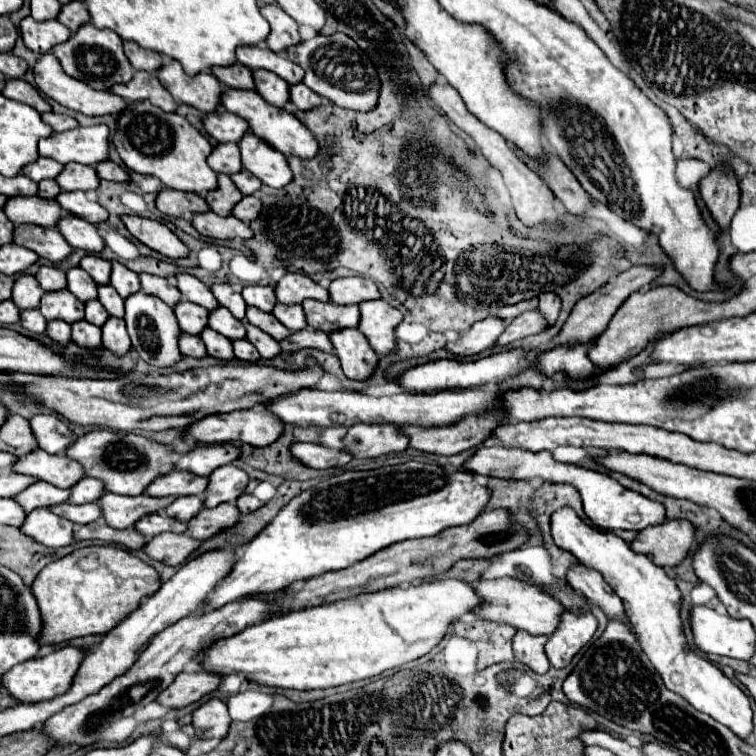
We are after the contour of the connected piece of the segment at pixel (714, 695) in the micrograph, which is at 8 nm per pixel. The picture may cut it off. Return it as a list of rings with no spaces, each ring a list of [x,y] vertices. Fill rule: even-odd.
[[[568,508],[558,510],[556,514],[552,514],[550,524],[552,524],[554,542],[560,548],[572,552],[580,562],[576,570],[572,570],[572,574],[566,576],[568,584],[574,590],[582,592],[590,602],[598,604],[606,614],[606,618],[620,620],[632,632],[636,630],[642,650],[650,658],[652,666],[660,672],[668,690],[672,690],[674,694],[680,694],[696,710],[712,716],[714,720],[730,728],[738,738],[748,742],[748,738],[752,736],[750,700],[734,682],[730,682],[730,678],[726,678],[718,670],[718,666],[714,666],[710,660],[694,654],[688,648],[686,638],[682,634],[682,622],[680,622],[680,590],[674,578],[670,578],[664,572],[664,568],[652,566],[652,560],[646,554],[634,552],[622,538],[614,536],[612,532],[600,532],[588,526],[586,522],[582,522],[574,510],[568,510]]]

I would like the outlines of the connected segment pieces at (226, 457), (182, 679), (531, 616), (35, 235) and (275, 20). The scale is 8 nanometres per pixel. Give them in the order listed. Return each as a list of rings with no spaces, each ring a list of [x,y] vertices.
[[[210,444],[210,446],[196,446],[188,454],[184,454],[174,466],[196,476],[208,476],[218,466],[230,464],[238,458],[240,450],[234,444]]]
[[[180,672],[176,680],[160,692],[156,702],[166,708],[184,708],[196,700],[200,700],[204,694],[210,694],[218,688],[222,676],[218,674],[204,674],[204,672]]]
[[[504,576],[504,578],[494,578],[494,580],[486,580],[480,578],[478,586],[476,586],[476,594],[482,600],[480,606],[476,606],[472,612],[488,622],[496,622],[496,624],[510,624],[518,630],[526,630],[530,634],[552,634],[560,616],[560,604],[546,594],[544,590],[540,590],[538,586],[520,580],[520,578],[512,578],[512,576]]]
[[[36,224],[16,226],[12,242],[36,252],[38,256],[46,258],[52,264],[60,262],[72,252],[72,246],[68,246],[68,242],[62,238],[62,234],[56,228],[44,228]]]
[[[278,4],[260,6],[260,12],[270,22],[270,34],[266,38],[266,46],[270,50],[284,52],[288,46],[294,46],[300,42],[298,24],[284,10],[280,10]]]

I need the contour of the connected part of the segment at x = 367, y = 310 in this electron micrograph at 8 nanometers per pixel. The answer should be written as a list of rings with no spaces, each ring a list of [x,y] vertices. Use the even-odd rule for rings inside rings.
[[[368,300],[360,302],[360,332],[368,338],[372,348],[378,354],[388,354],[396,346],[394,328],[402,320],[402,312],[394,306],[390,306],[386,300]]]

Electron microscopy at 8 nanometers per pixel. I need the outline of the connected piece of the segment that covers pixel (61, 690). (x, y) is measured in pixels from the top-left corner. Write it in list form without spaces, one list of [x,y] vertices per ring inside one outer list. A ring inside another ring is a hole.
[[[62,646],[42,658],[32,658],[26,660],[18,666],[14,666],[10,672],[6,672],[2,686],[8,688],[8,692],[20,700],[20,702],[42,702],[42,700],[52,700],[56,696],[62,696],[68,692],[68,688],[72,686],[78,668],[82,664],[82,660],[86,658],[86,650],[84,648],[76,648],[76,646]]]

